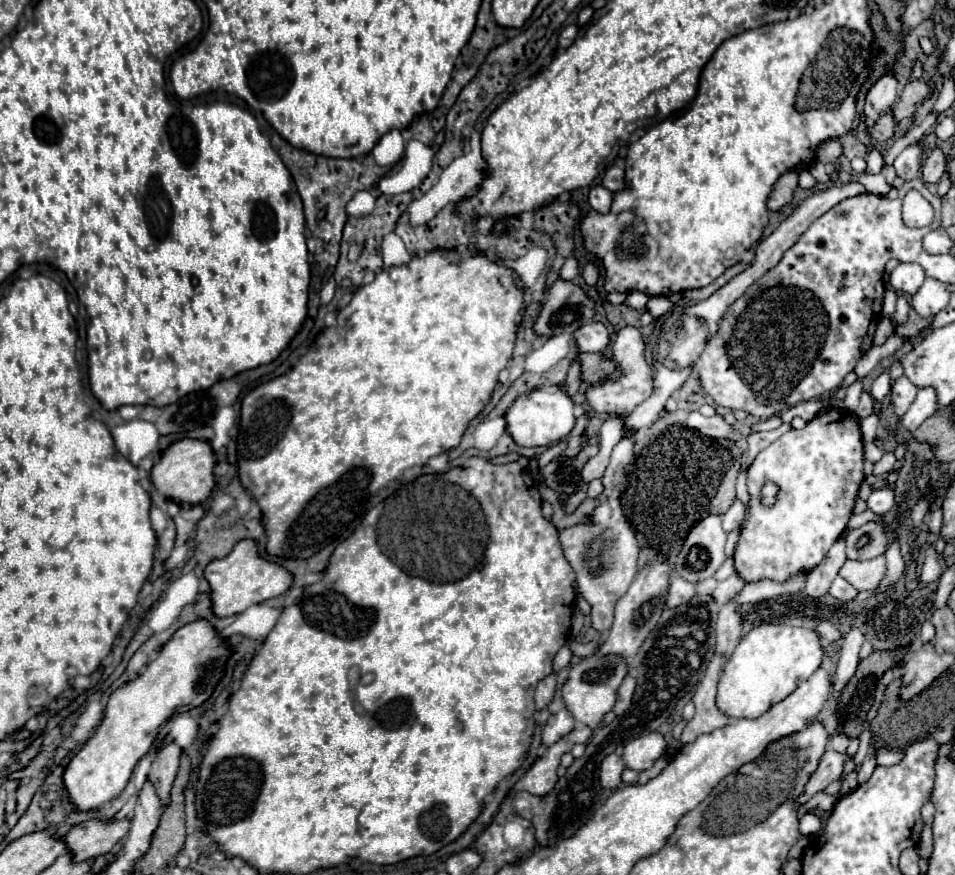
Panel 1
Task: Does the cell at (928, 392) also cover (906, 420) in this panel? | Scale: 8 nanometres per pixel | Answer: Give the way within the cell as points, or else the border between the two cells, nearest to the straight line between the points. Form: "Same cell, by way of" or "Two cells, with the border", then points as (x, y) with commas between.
Same cell, by way of (917, 406)

